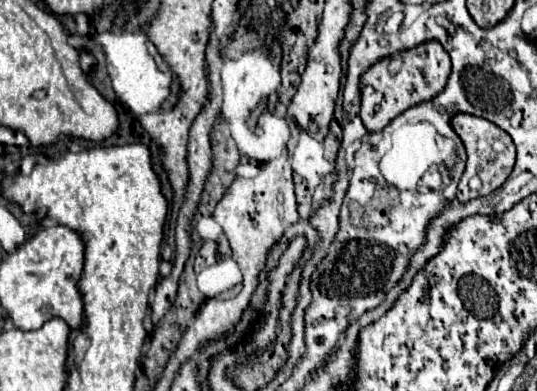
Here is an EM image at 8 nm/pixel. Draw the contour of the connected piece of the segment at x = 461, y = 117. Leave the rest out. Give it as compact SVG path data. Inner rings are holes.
M456 113L450 119L450 125L458 133L458 137L462 139L466 155L468 155L464 175L462 175L458 191L456 191L458 201L466 203L474 197L482 197L482 195L488 195L494 189L498 189L508 179L508 175L514 167L514 161L516 161L516 149L514 149L511 137L506 131L502 131L500 127L490 123L488 119L474 117L468 113ZM488 147L494 147L494 149L488 149Z

